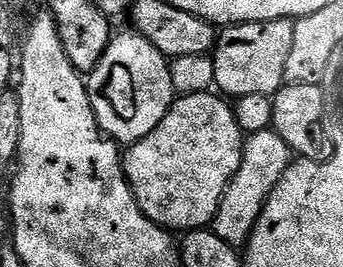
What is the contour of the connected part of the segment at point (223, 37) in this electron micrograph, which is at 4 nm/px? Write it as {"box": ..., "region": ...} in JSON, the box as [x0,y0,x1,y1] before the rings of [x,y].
{"box":[212,18,294,100],"region":[[[289,18],[271,22],[241,22],[238,26],[225,27],[217,35],[212,51],[215,87],[234,100],[261,94],[273,96],[286,82],[284,67],[288,65],[292,49],[293,31],[294,22]]]}

